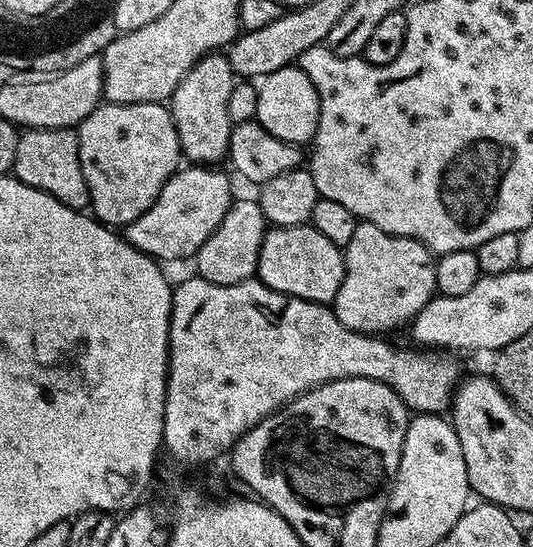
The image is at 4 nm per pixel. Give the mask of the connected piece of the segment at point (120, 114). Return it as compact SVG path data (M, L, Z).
M102 102L79 125L76 133L91 212L106 226L135 222L159 198L159 190L163 190L183 160L172 111L161 102Z

